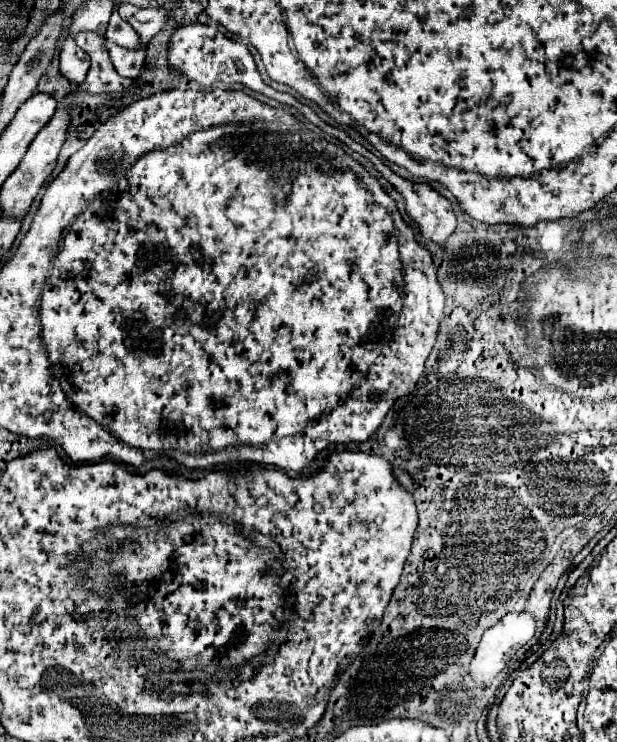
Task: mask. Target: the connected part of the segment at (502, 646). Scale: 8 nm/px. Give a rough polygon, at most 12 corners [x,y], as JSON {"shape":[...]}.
{"shape":[[528,612],[488,628],[472,656],[474,686],[486,688],[536,632]]}

